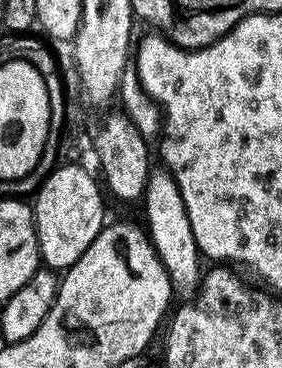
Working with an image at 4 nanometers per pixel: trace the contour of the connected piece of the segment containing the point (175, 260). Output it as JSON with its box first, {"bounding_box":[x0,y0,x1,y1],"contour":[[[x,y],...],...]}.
{"bounding_box":[141,169,201,288],"contour":[[[155,169],[147,177],[147,185],[141,197],[141,204],[147,207],[146,231],[151,237],[151,243],[155,246],[155,253],[162,260],[167,277],[172,285],[187,288],[198,285],[201,280],[199,272],[199,260],[201,253],[195,245],[195,235],[191,229],[191,223],[185,210],[185,202],[181,198],[181,190],[177,182],[171,177],[171,173],[161,169]]]}

